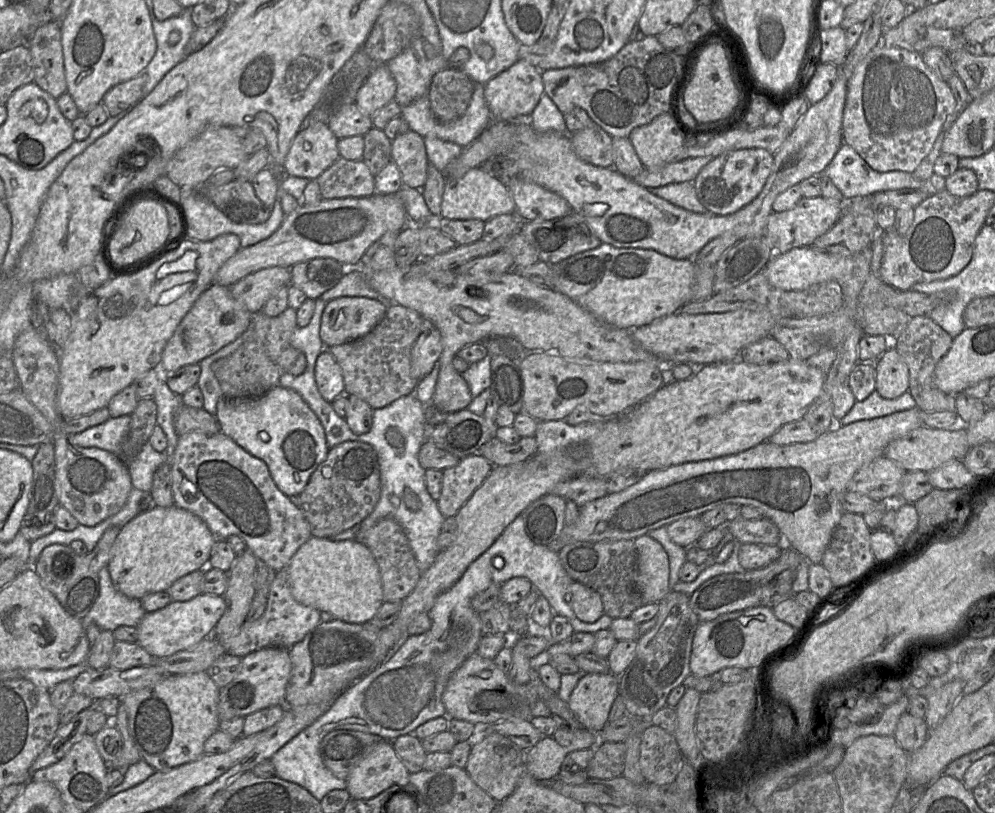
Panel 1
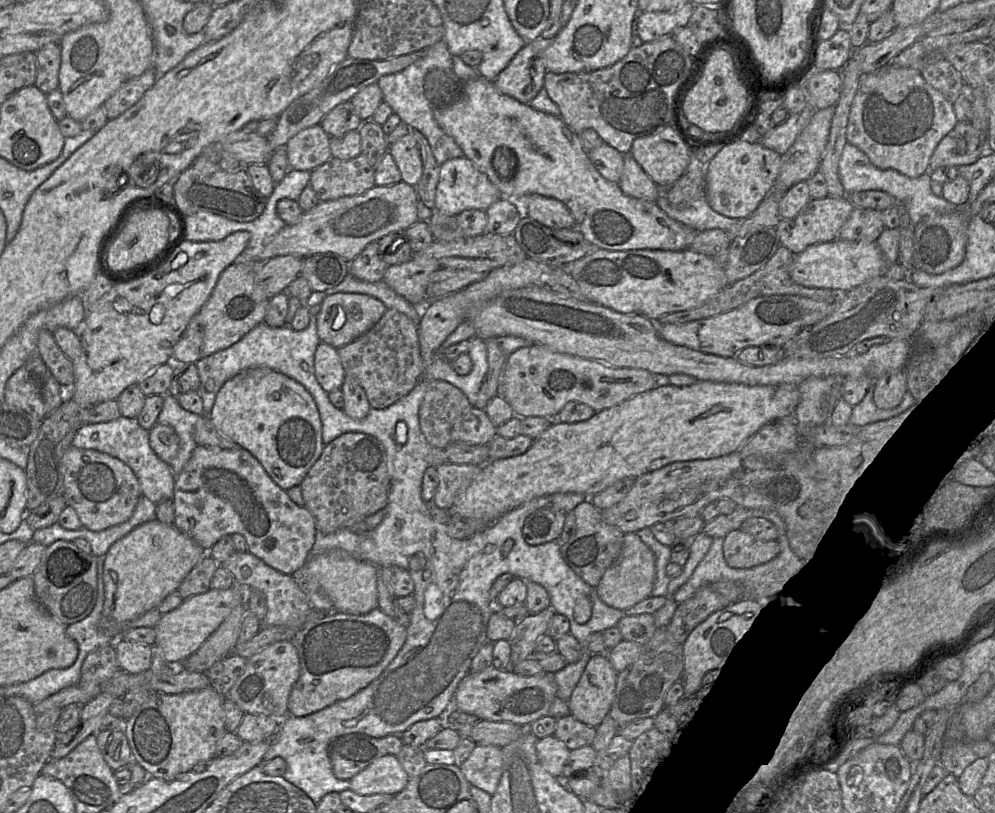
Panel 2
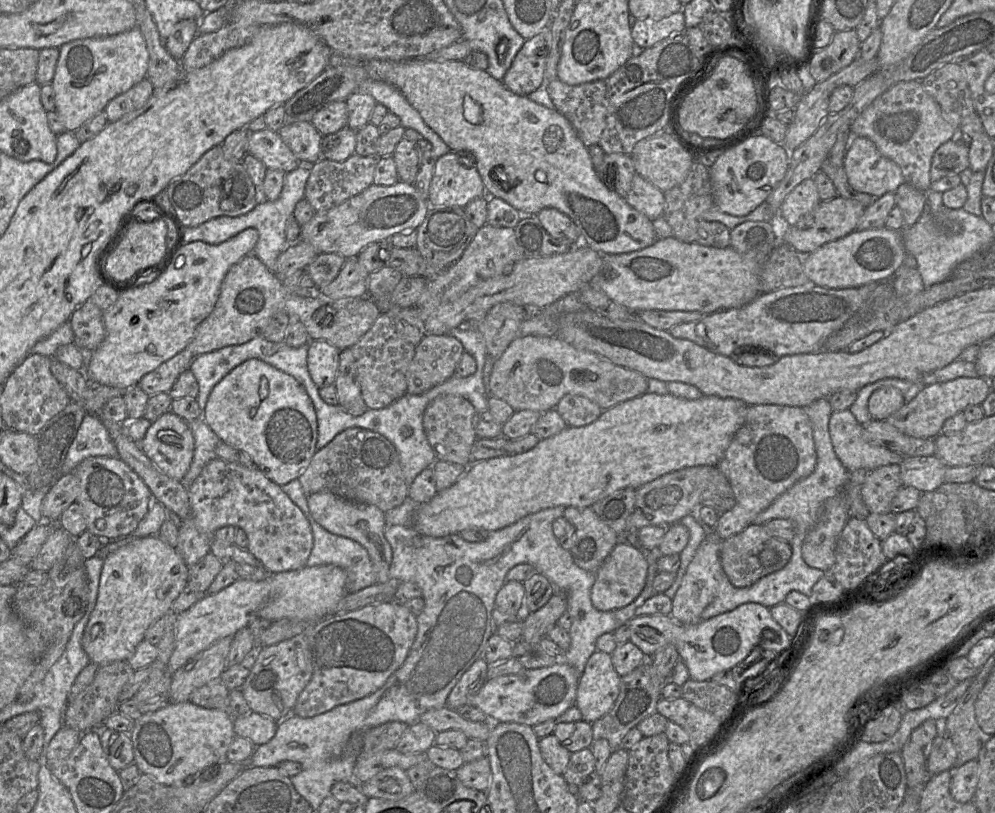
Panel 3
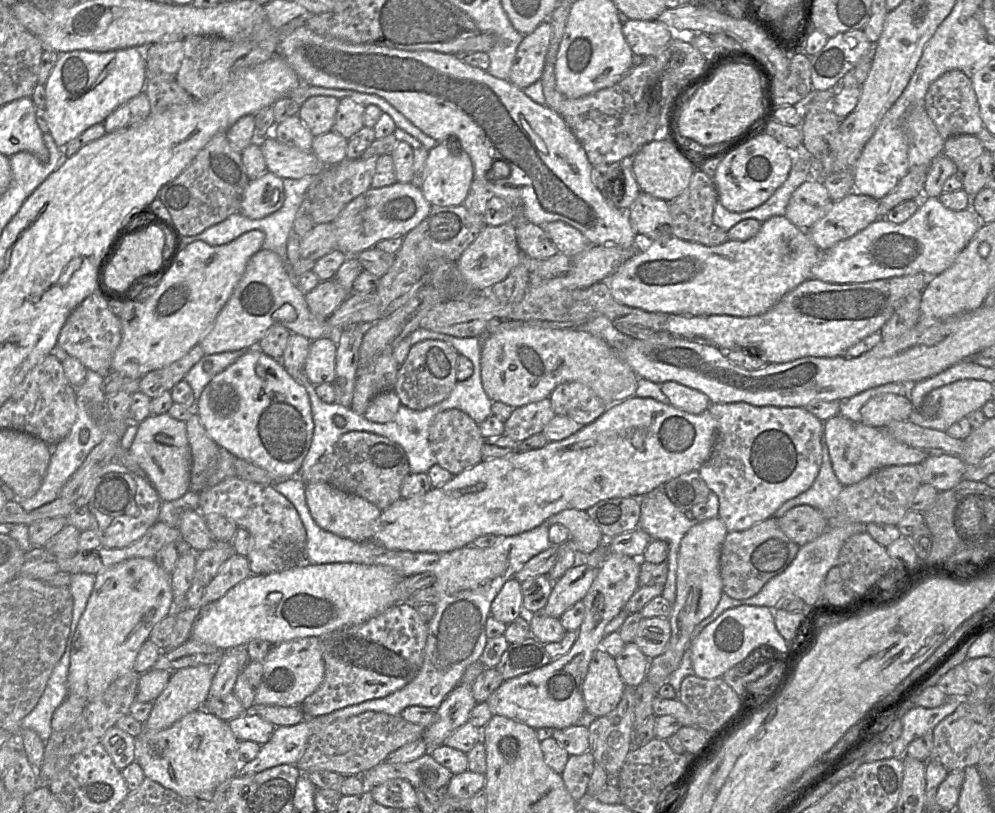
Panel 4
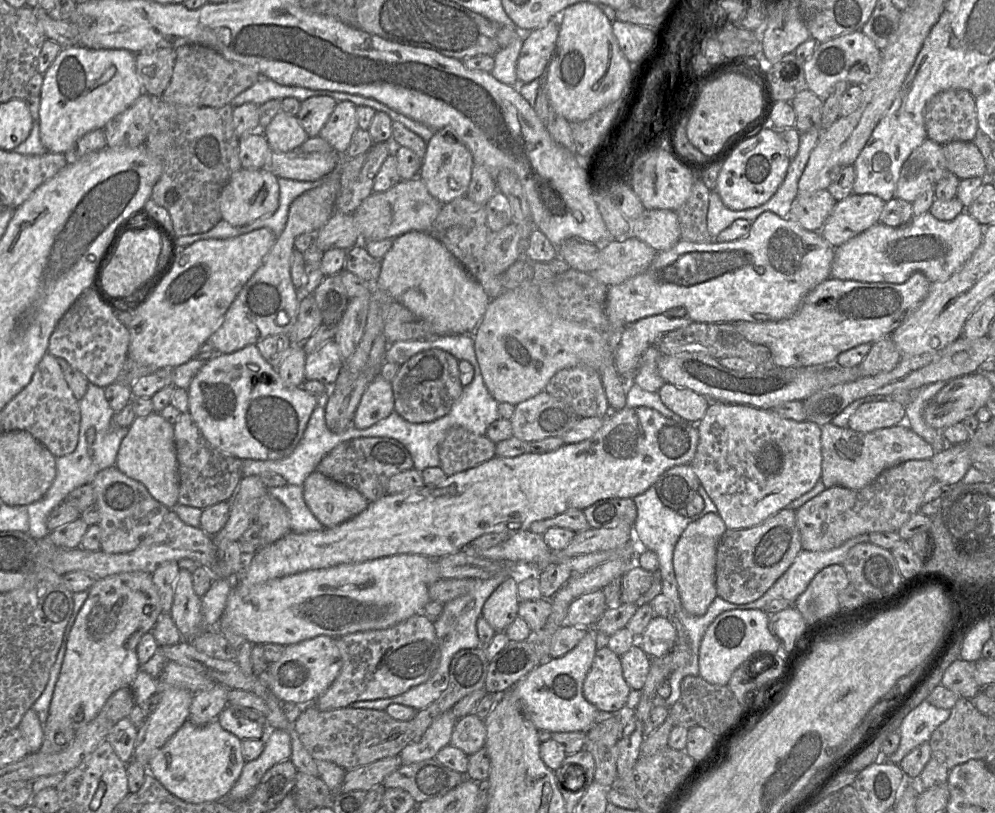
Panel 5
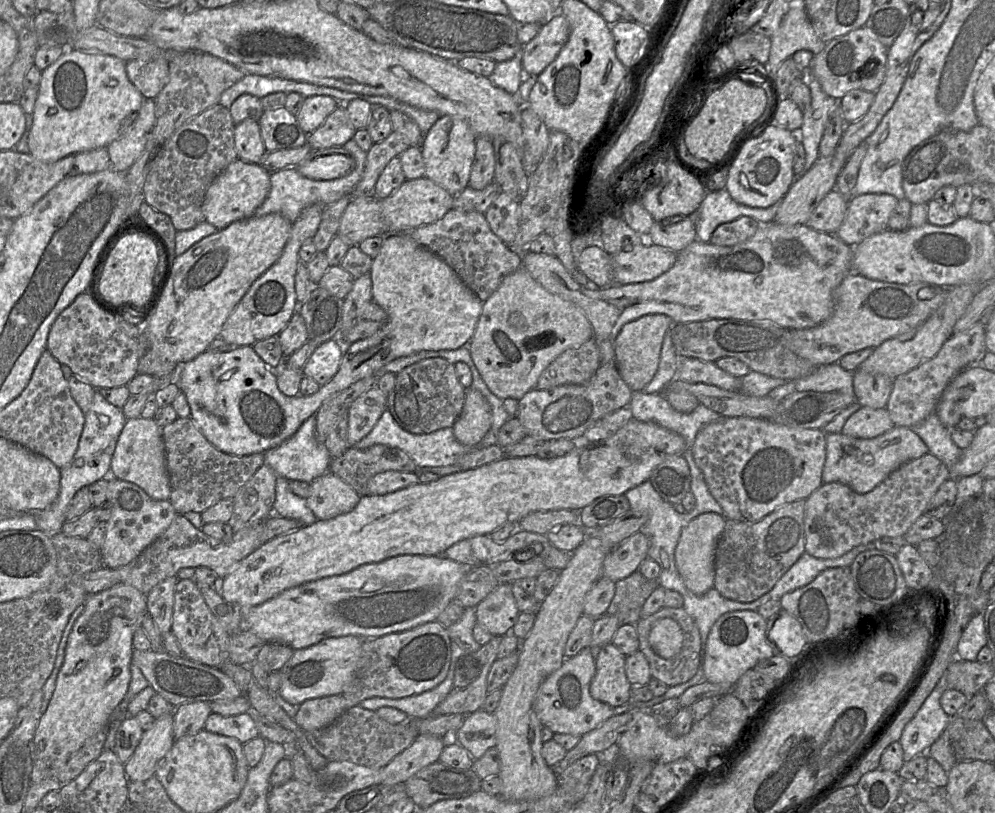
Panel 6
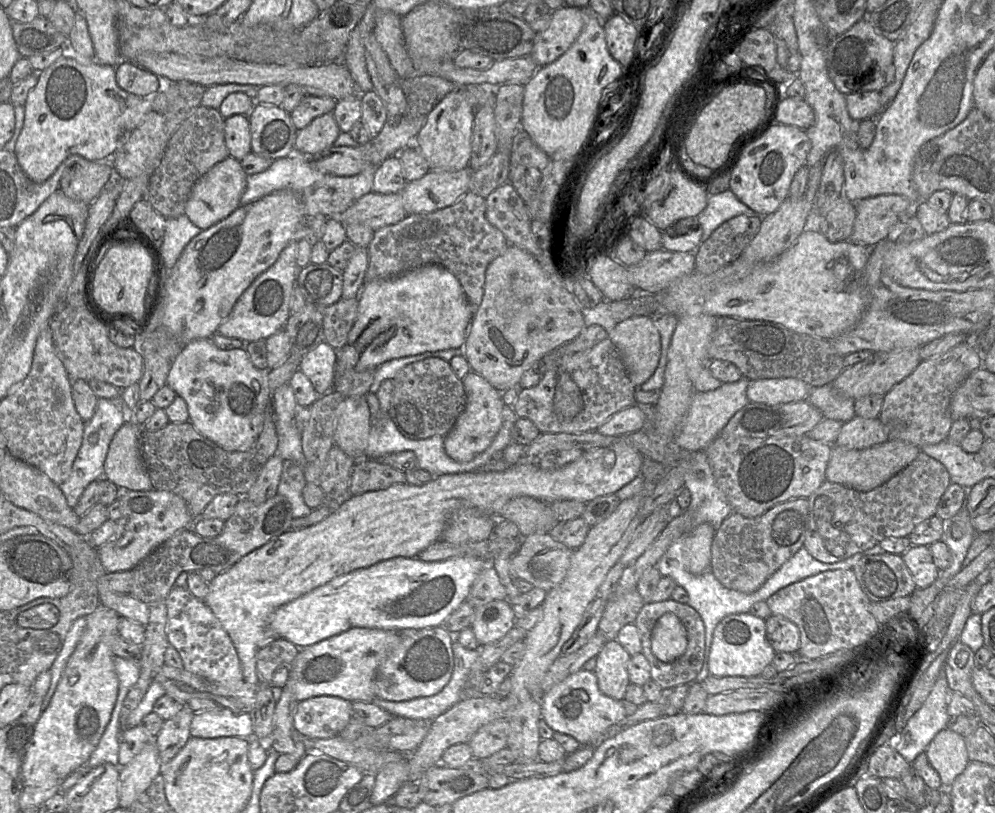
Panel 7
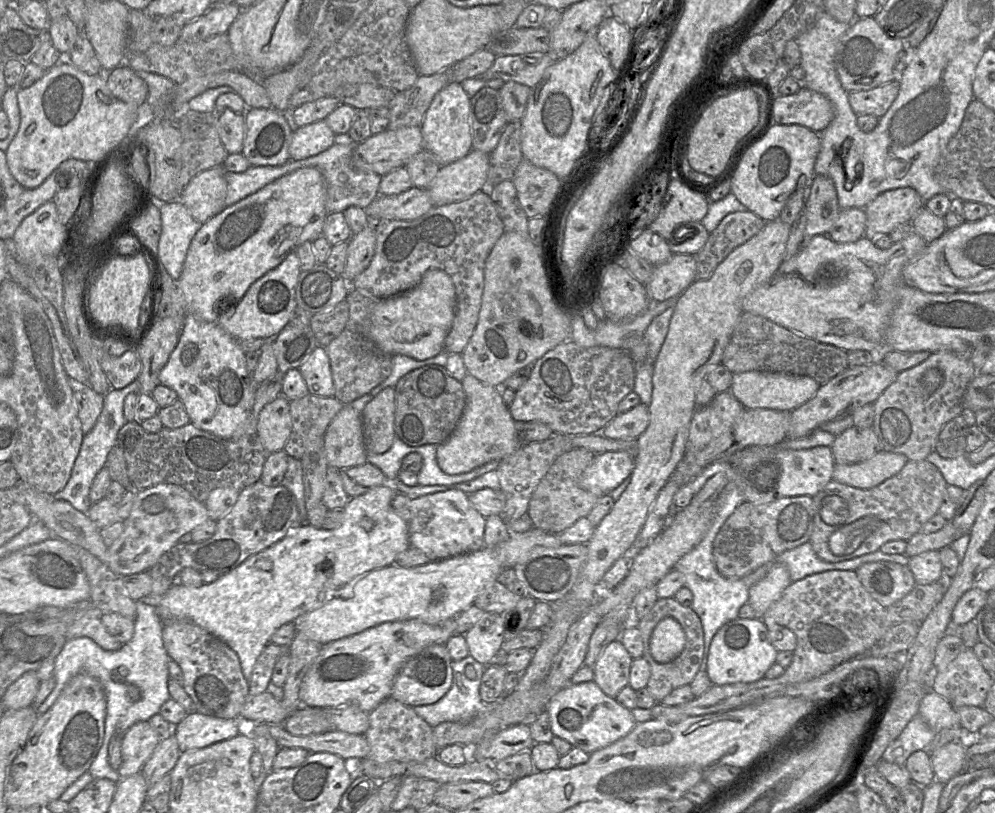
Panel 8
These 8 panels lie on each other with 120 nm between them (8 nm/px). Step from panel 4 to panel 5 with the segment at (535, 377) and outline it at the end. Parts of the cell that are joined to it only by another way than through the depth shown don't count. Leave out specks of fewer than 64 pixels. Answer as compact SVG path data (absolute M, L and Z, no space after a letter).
M532 278L489 301L473 340L489 393L498 403L514 406L544 391L552 376L561 369L585 365L599 371L610 351L604 332L551 315L542 306Z

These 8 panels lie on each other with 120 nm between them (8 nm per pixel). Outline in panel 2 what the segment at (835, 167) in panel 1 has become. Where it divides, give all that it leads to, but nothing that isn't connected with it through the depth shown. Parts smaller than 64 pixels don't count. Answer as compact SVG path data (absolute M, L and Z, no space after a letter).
M846 143L839 161L839 177L843 188L848 193L880 190L895 197L901 210L905 211L908 223L915 226L924 217L936 213L951 213L960 210L962 206L954 205L944 199L943 196L936 196L931 189L931 171L924 173L917 178L910 178L895 169L881 169L871 163L868 156L855 145Z

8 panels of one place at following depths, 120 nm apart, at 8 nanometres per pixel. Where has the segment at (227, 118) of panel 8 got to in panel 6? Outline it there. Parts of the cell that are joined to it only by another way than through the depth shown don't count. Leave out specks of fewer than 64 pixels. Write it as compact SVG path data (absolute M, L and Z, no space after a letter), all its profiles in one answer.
M245 119L234 129L234 142L239 159L254 164L261 164L266 149L261 137L258 122Z

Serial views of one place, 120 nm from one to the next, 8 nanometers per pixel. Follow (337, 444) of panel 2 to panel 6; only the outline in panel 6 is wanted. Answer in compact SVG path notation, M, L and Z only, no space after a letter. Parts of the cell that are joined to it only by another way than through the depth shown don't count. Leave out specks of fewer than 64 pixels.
M376 444L364 449L349 447L343 455L331 459L329 471L350 485L360 496L367 496L367 483L374 475L389 470L399 472L415 472L417 465L411 457L401 449Z

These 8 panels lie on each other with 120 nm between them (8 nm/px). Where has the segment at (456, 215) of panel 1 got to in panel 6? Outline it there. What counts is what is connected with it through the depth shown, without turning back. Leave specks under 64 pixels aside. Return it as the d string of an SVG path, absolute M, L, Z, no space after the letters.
M442 115L424 134L420 148L425 163L425 176L456 196L469 184L475 157L476 134L468 122L462 118Z

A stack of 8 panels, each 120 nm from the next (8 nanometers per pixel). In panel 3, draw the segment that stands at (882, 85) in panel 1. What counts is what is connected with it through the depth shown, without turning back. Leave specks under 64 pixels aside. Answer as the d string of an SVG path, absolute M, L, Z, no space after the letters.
M913 80L898 82L878 96L854 121L851 133L852 137L870 139L883 156L891 159L900 167L907 184L928 192L932 183L930 169L933 155L942 144L956 138L958 129L943 118L938 103L925 91L922 82Z

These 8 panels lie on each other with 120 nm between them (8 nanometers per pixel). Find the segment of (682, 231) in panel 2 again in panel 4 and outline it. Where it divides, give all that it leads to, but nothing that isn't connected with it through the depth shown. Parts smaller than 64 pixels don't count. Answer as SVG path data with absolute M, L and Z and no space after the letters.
M304 25L296 28L290 34L278 40L274 56L279 56L284 59L295 71L303 84L325 88L355 90L362 93L377 95L386 100L412 124L438 143L445 142L449 136L456 137L452 139L452 146L454 148L461 148L462 151L465 151L469 155L474 170L473 180L479 181L492 196L503 198L512 204L512 206L522 206L527 221L536 225L542 225L552 221L565 222L578 229L587 238L588 242L593 245L617 244L621 247L632 247L637 243L639 236L630 222L628 210L617 208L595 186L593 182L593 166L582 144L567 125L564 118L547 105L540 105L534 102L521 88L515 86L509 80L496 78L488 73L487 70L468 65L460 55L441 53L432 50L407 51L375 44L352 44L336 38L316 34Z

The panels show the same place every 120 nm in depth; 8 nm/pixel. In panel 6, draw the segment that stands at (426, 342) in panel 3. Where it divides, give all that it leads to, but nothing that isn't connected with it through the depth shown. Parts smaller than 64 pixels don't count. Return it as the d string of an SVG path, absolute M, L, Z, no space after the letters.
M428 358L404 368L396 375L394 387L388 395L387 409L403 430L416 435L429 434L454 425L463 409L465 397L466 388L458 380L455 366L444 358Z

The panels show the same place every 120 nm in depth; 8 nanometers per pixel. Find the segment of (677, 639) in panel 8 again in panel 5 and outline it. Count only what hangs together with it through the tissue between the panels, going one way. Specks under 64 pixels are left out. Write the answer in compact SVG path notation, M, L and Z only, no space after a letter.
M654 616L641 636L637 638L636 644L650 658L659 658L673 649L676 638L677 632L672 621L662 616Z

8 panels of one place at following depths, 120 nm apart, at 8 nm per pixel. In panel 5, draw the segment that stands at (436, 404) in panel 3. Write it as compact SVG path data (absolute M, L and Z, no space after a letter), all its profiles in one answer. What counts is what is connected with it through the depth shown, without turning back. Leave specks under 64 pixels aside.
M453 427L438 449L440 467L447 476L468 470L496 456L496 444L487 436Z

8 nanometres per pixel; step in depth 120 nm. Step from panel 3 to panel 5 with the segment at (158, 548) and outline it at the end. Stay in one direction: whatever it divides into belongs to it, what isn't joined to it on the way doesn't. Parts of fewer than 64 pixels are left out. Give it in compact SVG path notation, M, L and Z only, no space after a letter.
M141 571L123 572L95 581L71 629L49 715L44 724L44 733L57 733L68 726L77 730L98 715L115 691L132 685L140 671L137 655L139 641L146 632L152 631L161 613L160 598L152 574Z

